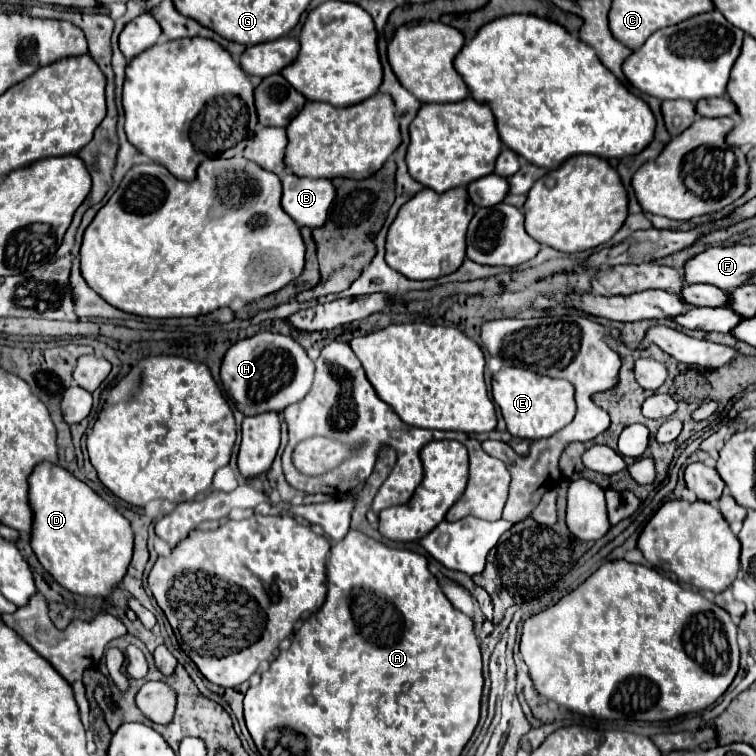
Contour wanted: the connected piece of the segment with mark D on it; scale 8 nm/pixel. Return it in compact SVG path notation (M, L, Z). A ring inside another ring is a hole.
M41 462L33 468L29 476L27 500L33 512L33 530L31 530L31 548L41 562L41 566L67 590L83 596L101 596L107 598L113 586L121 582L125 576L125 568L129 566L129 556L133 556L133 532L129 528L129 520L121 516L111 504L107 504L99 494L95 494L85 482L77 480L69 470Z

